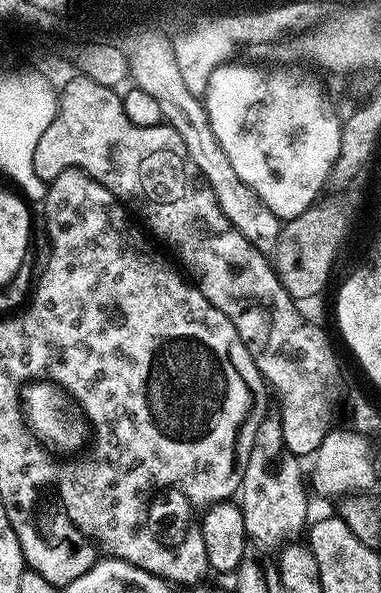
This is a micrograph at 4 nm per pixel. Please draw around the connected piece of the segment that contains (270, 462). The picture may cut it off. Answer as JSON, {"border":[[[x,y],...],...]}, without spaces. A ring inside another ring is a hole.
{"border":[[[279,419],[262,421],[256,437],[252,440],[248,461],[245,464],[243,461],[242,464],[238,493],[238,503],[242,510],[242,518],[246,522],[248,538],[255,547],[257,544],[258,547],[276,554],[285,545],[301,539],[310,515],[308,516],[309,493],[306,491],[305,475],[300,474],[300,464],[301,457],[286,450],[286,442],[282,442],[282,426]]]}

